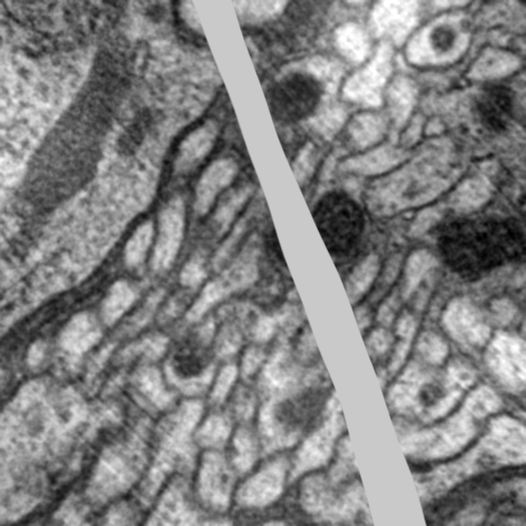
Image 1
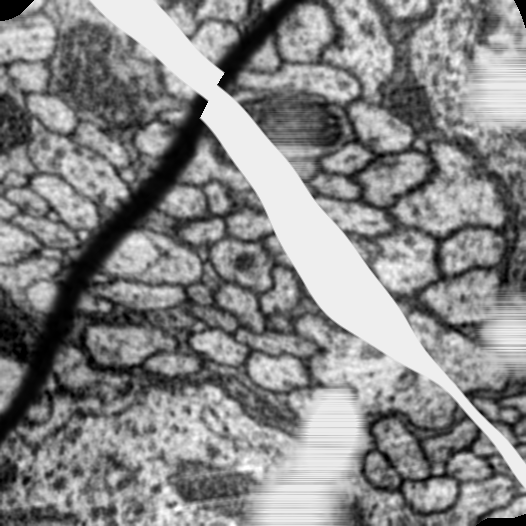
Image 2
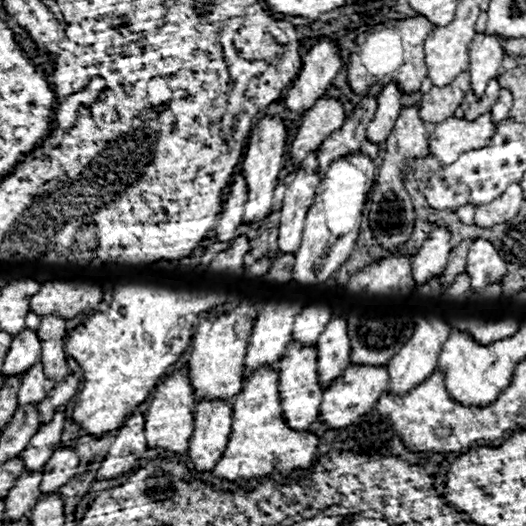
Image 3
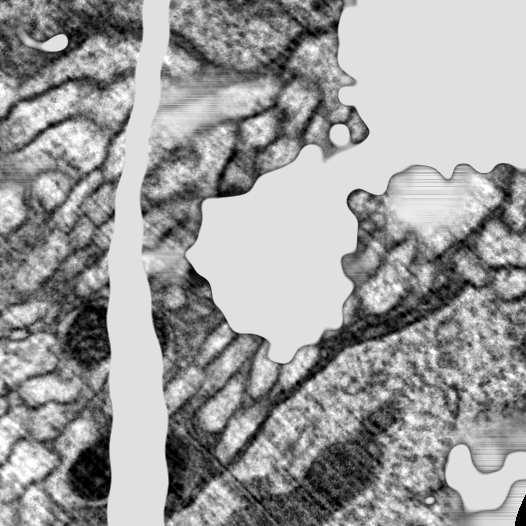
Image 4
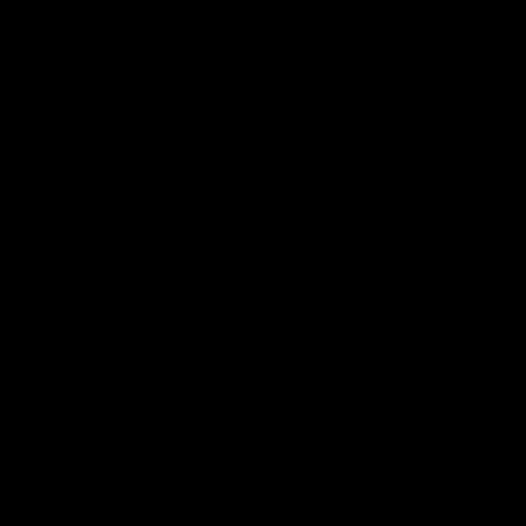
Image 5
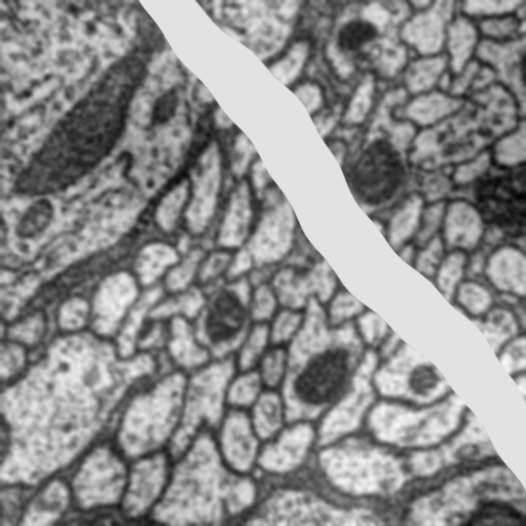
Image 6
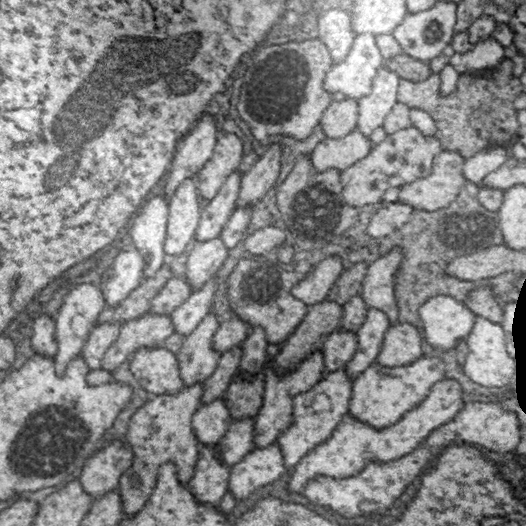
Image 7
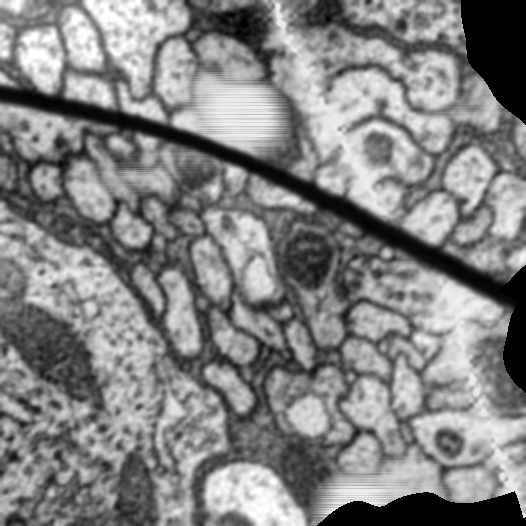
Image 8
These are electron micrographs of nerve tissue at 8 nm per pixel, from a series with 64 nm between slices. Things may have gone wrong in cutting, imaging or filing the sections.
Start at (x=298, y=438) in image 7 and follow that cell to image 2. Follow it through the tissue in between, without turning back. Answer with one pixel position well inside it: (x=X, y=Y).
(x=334, y=82)

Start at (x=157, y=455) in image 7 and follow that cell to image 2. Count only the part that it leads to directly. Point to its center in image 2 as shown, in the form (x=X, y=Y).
(x=356, y=216)

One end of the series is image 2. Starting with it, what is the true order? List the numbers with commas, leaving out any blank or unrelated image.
2, 3, 8, 6, 1, 4, 7

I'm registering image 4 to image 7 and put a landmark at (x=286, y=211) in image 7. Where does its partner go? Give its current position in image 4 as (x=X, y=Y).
(x=170, y=343)

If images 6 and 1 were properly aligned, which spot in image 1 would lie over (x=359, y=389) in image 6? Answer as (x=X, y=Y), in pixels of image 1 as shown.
(x=336, y=414)

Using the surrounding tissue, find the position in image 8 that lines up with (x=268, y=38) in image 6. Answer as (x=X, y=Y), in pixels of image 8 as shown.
(x=204, y=408)

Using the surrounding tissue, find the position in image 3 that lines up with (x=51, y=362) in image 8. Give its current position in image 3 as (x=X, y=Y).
(x=129, y=142)

